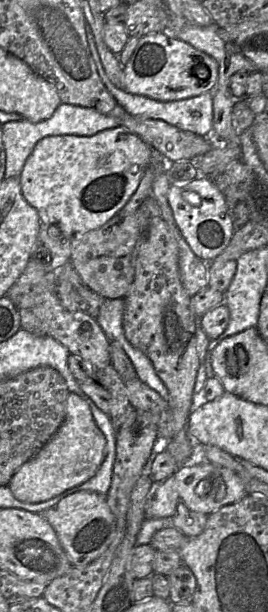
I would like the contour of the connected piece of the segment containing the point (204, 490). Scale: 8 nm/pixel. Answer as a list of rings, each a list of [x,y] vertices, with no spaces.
[[[212,463],[182,466],[166,480],[160,483],[153,482],[151,487],[152,490],[148,492],[148,502],[145,505],[145,519],[172,518],[177,512],[178,505],[183,505],[190,511],[209,515],[221,507],[237,502],[248,495],[243,482],[233,471],[218,467]]]

